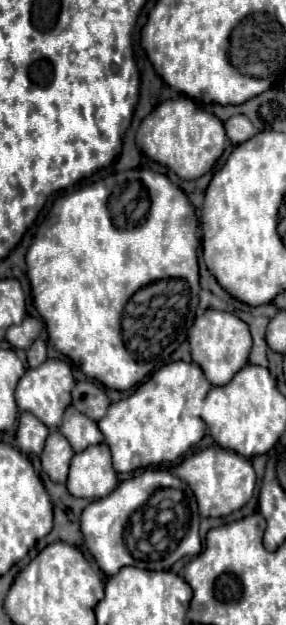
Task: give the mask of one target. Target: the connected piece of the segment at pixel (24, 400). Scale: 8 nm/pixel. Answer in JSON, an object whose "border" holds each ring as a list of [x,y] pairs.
{"border":[[[46,360],[44,364],[40,364],[38,368],[28,368],[26,374],[22,376],[22,380],[18,382],[16,388],[16,404],[20,410],[32,412],[34,416],[38,416],[38,420],[42,420],[50,430],[60,426],[64,408],[70,404],[70,392],[74,386],[74,376],[72,370],[68,366],[68,362],[64,360]]]}

